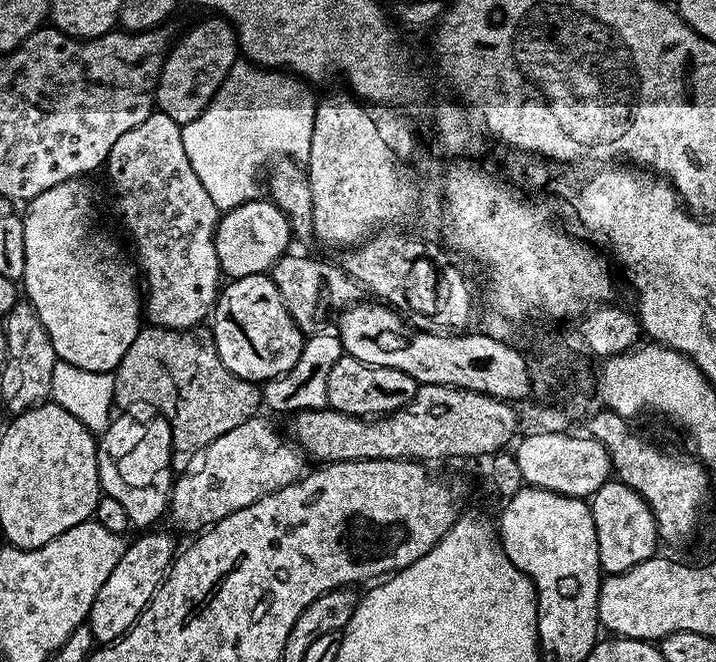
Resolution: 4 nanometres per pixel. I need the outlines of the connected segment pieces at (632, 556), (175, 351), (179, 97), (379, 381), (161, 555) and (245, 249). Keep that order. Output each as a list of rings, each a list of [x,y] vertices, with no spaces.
[[[615,478],[601,486],[590,498],[594,530],[598,530],[598,558],[605,573],[625,572],[657,555],[656,519],[650,506],[633,488]]]
[[[141,327],[140,333],[130,342],[130,350],[116,367],[116,400],[124,404],[149,404],[159,415],[167,420],[172,428],[172,467],[176,470],[187,468],[192,455],[202,450],[214,438],[242,426],[250,417],[257,415],[262,408],[262,392],[253,381],[235,376],[222,362],[218,346],[212,337],[211,327],[158,328]]]
[[[223,18],[212,19],[216,20],[204,20],[194,25],[177,44],[175,41],[171,45],[168,55],[164,57],[160,81],[156,83],[155,107],[181,126],[206,110],[228,77],[228,71],[238,62],[238,41],[232,25]]]
[[[341,354],[338,362],[330,369],[330,378],[326,382],[328,407],[345,412],[351,416],[375,418],[387,416],[404,407],[416,396],[418,385],[410,374],[402,374],[402,370],[393,368],[375,368],[355,360],[353,356]]]
[[[148,530],[136,541],[125,547],[122,558],[118,558],[118,566],[110,570],[110,578],[102,582],[102,590],[94,598],[91,610],[88,611],[86,621],[88,629],[92,631],[92,639],[97,645],[113,644],[120,639],[136,619],[144,612],[144,607],[152,600],[153,594],[160,589],[172,561],[178,555],[176,540],[168,532]]]
[[[257,198],[229,208],[217,219],[214,250],[218,254],[221,273],[237,280],[247,276],[267,273],[289,251],[288,243],[293,243],[292,227],[288,216],[268,198]]]

